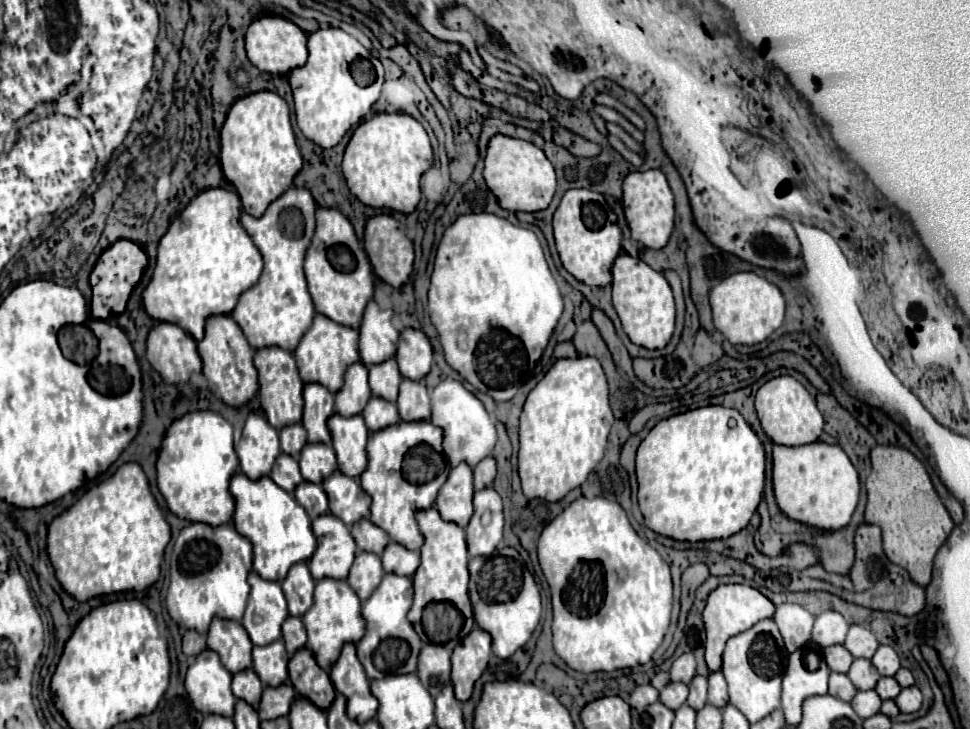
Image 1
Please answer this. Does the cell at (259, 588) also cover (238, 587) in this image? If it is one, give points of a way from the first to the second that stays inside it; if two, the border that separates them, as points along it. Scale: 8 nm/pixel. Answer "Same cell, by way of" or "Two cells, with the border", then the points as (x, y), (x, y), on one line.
Two cells, with the border (241, 621), (241, 617), (244, 617), (244, 612), (246, 612), (248, 596), (250, 595), (250, 584), (248, 584), (248, 574), (251, 571), (253, 571)

